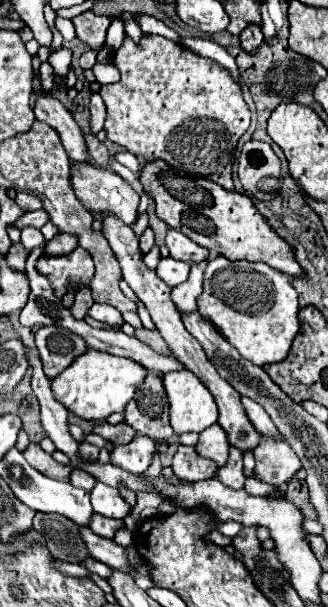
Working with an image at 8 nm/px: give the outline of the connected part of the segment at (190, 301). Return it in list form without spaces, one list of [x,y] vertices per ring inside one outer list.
[[[189,263],[189,265],[191,265],[191,271],[187,281],[173,287],[171,291],[171,299],[181,313],[189,313],[197,309],[195,301],[201,295],[201,285],[203,285],[203,269],[199,267],[199,263]]]

